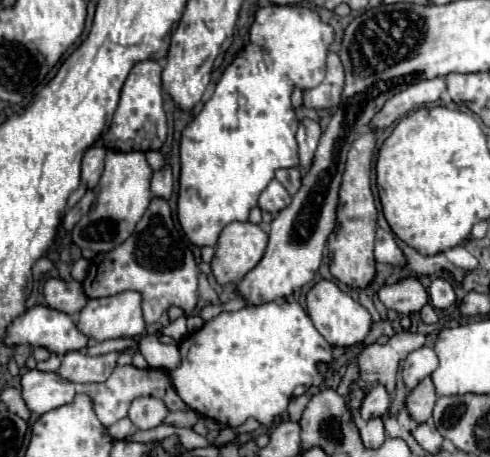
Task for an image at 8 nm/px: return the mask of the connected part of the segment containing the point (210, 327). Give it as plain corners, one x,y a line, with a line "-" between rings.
264,303
248,305
240,311
222,311
214,319
206,321
202,329
184,337
178,349
182,353
182,365
172,371
178,395
190,409
224,427
240,427
248,417
258,419
262,425
272,425
274,419
286,411
296,385
308,387
322,383
316,361
334,361
330,343
316,331
312,319
298,303

